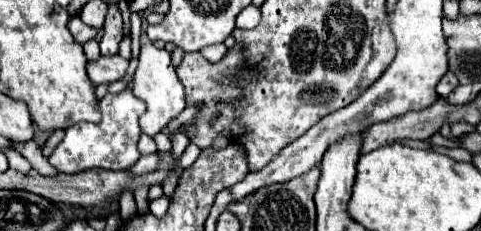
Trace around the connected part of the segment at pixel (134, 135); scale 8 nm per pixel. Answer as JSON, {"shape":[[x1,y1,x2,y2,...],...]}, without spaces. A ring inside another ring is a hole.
{"shape":[[124,90,120,94,106,94,100,100,100,112,102,122,90,124,90,122,78,122,66,130,66,138,62,144,52,152,48,162,58,168,58,172,76,174,90,168,104,168,104,170,130,170,136,160,140,158,140,152,136,148,140,138,140,126,138,118,146,110,146,104,138,100,132,90]]}

